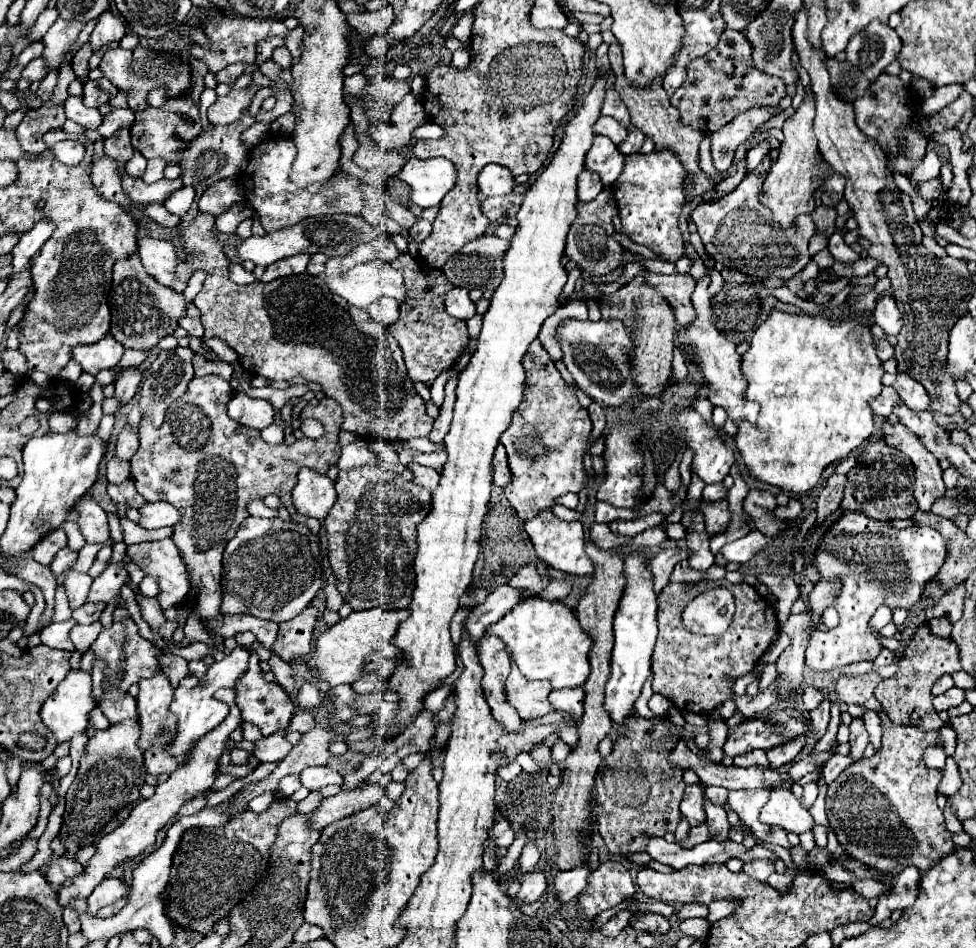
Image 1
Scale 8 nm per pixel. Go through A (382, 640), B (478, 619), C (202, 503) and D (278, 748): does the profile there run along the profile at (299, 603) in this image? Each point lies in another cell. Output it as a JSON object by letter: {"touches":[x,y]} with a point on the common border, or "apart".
{"A":"apart","B":"apart","C":{"touches":[221,586]},"D":"apart"}

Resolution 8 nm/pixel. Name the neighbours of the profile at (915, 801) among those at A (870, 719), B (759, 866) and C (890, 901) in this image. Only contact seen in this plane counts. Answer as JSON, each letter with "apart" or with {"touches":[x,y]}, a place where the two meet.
{"A":{"touches":[881,729]},"B":"apart","C":{"touches":[902,870]}}

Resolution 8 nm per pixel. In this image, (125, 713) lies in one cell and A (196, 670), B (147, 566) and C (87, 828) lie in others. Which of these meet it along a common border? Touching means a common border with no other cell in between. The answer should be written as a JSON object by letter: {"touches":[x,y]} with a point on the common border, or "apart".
{"A":"apart","B":"apart","C":{"touches":[124,720]}}

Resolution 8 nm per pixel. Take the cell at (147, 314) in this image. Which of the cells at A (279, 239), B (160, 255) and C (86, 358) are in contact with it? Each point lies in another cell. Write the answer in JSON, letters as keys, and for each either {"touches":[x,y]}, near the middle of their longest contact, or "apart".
{"A":"apart","B":{"touches":[149,273]},"C":{"touches":[117,340]}}

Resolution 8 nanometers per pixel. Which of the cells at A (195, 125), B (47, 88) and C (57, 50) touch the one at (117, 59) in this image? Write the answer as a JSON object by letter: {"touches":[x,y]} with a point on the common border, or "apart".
{"A":{"touches":[178,95]},"B":"apart","C":"apart"}

